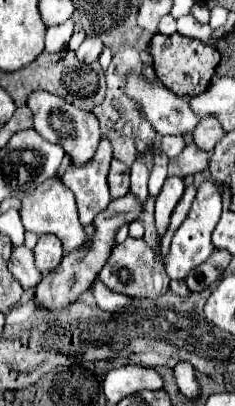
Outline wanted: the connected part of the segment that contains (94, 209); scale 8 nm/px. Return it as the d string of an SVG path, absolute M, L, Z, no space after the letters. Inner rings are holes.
M101 140L101 146L97 148L97 154L89 164L85 164L83 168L69 166L69 170L61 178L63 184L75 194L83 226L91 224L93 218L111 202L107 188L107 170L111 158L113 150L109 140Z

